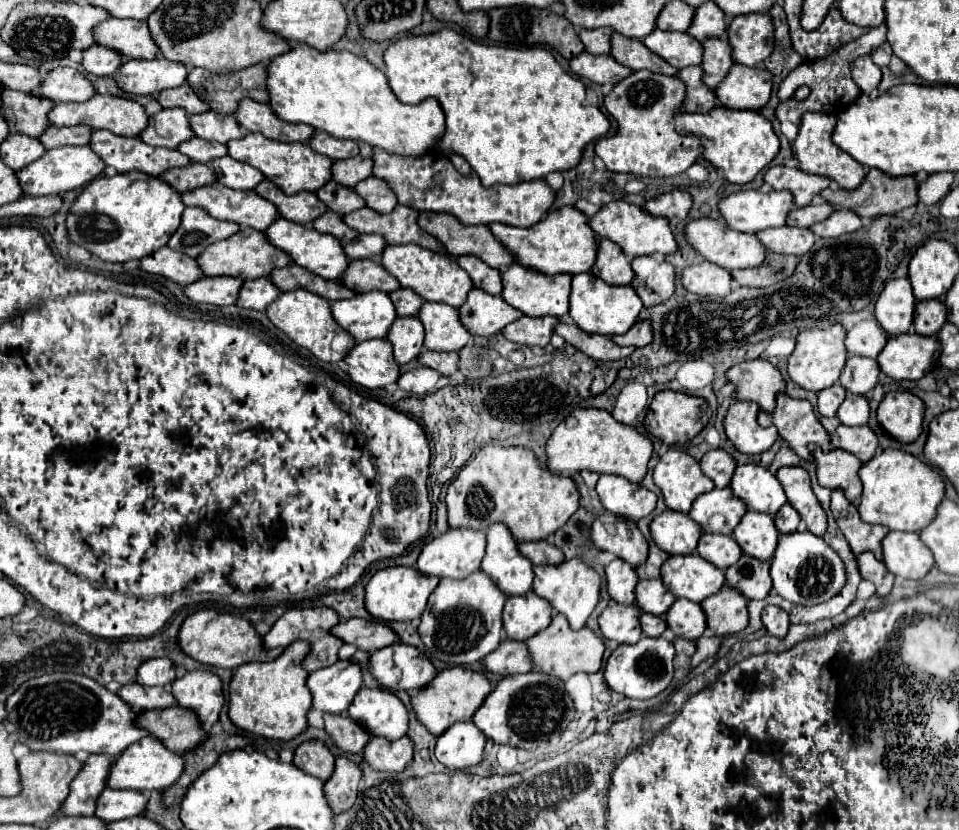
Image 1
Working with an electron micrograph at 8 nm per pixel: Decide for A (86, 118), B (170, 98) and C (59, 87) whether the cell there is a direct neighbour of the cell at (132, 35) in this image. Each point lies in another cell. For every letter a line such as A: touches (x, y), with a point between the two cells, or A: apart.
A: apart
B: apart
C: apart

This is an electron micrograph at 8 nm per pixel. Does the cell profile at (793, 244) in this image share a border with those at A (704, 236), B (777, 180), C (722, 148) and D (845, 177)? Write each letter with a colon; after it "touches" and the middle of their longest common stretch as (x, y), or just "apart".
A: touches (761, 243)
B: apart
C: apart
D: apart

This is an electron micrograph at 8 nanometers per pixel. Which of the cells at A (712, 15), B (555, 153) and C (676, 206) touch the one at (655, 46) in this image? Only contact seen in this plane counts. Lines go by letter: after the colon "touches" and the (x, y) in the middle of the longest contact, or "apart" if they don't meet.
A: touches (692, 36)
B: apart
C: apart

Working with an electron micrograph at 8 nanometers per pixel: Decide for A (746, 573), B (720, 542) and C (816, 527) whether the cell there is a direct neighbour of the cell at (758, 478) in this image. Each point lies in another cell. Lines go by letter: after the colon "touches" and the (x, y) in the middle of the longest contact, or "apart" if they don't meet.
A: apart
B: apart
C: touches (782, 487)

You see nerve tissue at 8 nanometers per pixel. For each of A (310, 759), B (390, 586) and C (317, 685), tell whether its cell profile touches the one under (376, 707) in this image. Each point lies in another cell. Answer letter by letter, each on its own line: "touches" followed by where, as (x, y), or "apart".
A: apart
B: apart
C: touches (353, 698)

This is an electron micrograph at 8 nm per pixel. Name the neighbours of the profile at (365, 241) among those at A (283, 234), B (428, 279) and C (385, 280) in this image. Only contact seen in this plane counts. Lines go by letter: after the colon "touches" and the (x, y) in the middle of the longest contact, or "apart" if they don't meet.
A: touches (344, 254)
B: touches (381, 253)
C: touches (365, 258)

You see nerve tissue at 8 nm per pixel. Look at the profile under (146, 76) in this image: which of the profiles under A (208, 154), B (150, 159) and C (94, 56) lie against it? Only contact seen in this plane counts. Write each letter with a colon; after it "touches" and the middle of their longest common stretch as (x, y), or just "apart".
A: apart
B: apart
C: touches (118, 68)

